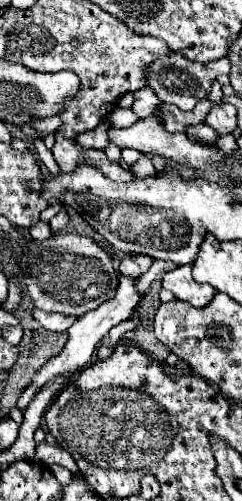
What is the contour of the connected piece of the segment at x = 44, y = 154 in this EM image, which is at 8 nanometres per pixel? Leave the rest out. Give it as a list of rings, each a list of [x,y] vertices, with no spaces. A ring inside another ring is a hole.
[[[33,140],[33,143],[40,161],[47,167],[50,175],[57,175],[59,173],[59,166],[54,160],[51,150],[49,150],[41,140]]]

